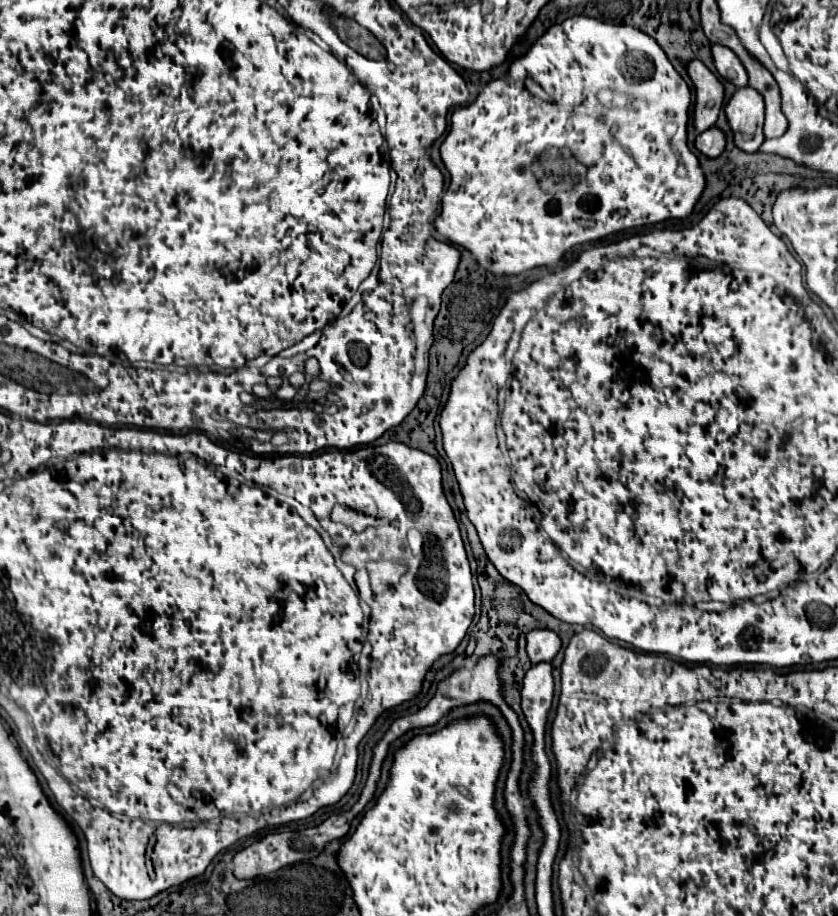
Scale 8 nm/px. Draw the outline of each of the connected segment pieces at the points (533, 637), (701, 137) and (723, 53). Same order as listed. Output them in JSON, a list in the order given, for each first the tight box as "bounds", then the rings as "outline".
[{"bounds":[527,629,561,665],"outline":[[[533,629],[527,635],[527,655],[533,665],[541,661],[553,661],[559,649],[561,649],[561,639],[551,629]]]},{"bounds":[695,127,727,157],"outline":[[[711,127],[699,133],[695,139],[695,147],[707,157],[719,157],[725,151],[725,145],[727,145],[727,135],[719,127]]]},{"bounds":[713,45,749,87],"outline":[[[713,45],[713,59],[715,59],[715,67],[721,73],[721,77],[733,81],[735,87],[745,87],[749,83],[749,77],[745,75],[745,67],[743,63],[737,59],[737,55],[725,47],[725,45]]]}]

